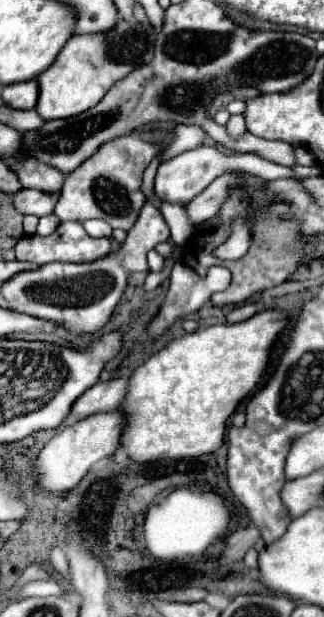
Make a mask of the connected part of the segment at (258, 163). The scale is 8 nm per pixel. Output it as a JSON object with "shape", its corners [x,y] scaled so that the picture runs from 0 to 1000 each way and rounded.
{"shape":[[[608,238],[596,245],[559,248],[509,264],[491,267],[485,274],[485,287],[478,287],[478,316],[497,326],[522,326],[522,329],[583,329],[602,316],[614,316],[639,297],[651,297],[664,287],[707,280],[707,277],[769,277],[787,280],[812,290],[867,290],[867,287],[904,287],[892,271],[855,267],[843,261],[806,258],[799,251],[781,248],[756,248],[756,251],[688,251],[676,248],[664,238]]]}

